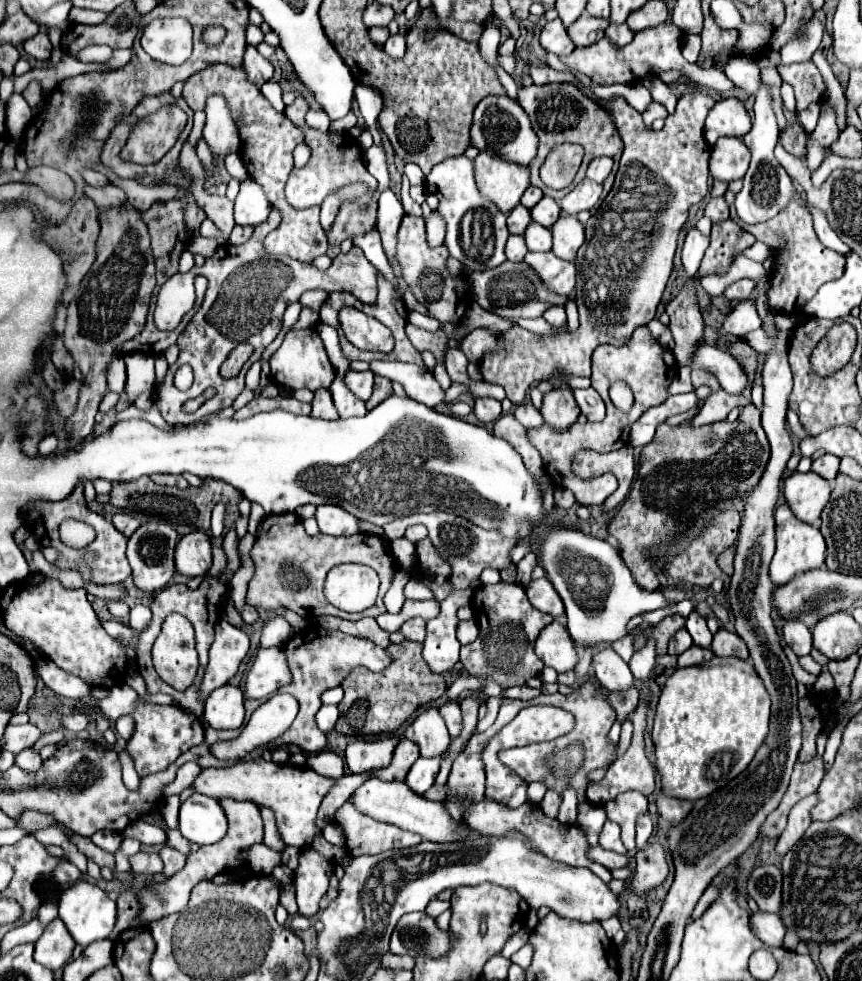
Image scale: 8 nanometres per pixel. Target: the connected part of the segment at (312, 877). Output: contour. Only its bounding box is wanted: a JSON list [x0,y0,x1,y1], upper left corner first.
[295,847,333,917]

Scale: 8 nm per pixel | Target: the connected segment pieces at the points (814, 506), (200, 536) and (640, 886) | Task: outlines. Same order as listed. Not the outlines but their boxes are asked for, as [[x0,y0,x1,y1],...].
[[783,471,831,527],[175,531,213,577],[631,843,669,893]]

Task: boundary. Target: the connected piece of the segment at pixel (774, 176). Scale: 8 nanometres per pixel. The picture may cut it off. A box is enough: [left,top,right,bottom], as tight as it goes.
[735,81,795,223]

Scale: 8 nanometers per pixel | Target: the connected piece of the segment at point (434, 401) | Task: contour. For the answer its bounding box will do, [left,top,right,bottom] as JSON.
[371,361,445,407]

